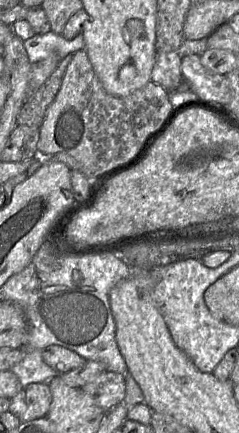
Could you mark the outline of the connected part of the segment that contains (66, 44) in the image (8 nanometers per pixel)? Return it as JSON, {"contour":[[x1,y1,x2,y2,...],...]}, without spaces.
{"contour":[[50,31,45,34,35,34,23,43,31,63,41,61,51,53,56,53,62,59,68,54,85,49,82,32,74,39,67,40,61,34]]}

